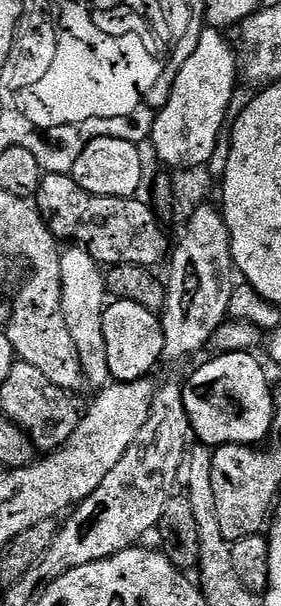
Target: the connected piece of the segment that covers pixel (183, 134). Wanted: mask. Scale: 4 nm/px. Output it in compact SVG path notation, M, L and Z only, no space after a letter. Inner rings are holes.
M213 27L200 33L193 53L182 61L172 80L172 90L163 101L153 122L150 145L156 156L171 170L202 166L211 162L215 140L222 128L224 115L231 96L238 85L236 78L236 52Z

